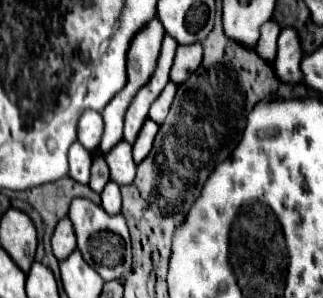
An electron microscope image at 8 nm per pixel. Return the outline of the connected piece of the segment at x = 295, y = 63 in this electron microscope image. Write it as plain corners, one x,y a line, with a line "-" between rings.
284,28
278,38
278,54
274,60
274,70
284,82
300,82
302,80
300,62
302,62
300,38
296,36
296,32
292,32
292,28

